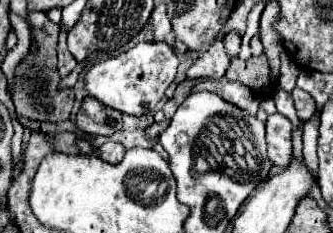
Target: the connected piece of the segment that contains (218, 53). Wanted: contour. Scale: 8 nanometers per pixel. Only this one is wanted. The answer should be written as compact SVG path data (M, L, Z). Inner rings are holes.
M215 42L209 46L209 52L203 52L187 70L187 80L195 80L195 78L211 78L217 80L221 78L227 68L229 68L229 56L225 54L225 46L223 42Z

